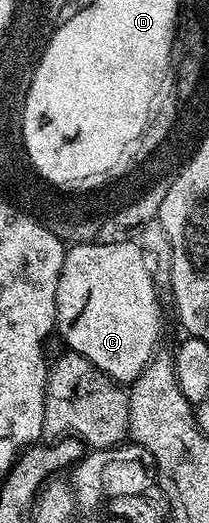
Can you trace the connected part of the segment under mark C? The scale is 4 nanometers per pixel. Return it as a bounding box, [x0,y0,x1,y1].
[55,239,165,383]

